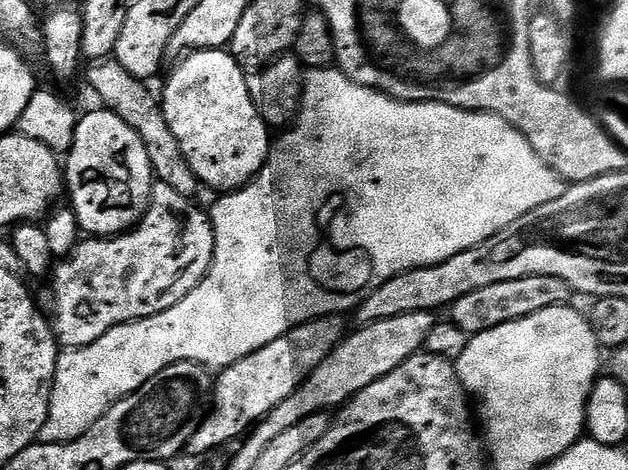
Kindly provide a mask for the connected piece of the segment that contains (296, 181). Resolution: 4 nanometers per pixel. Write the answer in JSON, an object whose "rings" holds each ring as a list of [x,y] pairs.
{"rings":[[[312,69],[307,72],[306,78],[302,83],[300,110],[291,126],[289,126],[281,135],[284,136],[282,136],[277,143],[275,140],[275,142],[271,144],[270,154],[264,163],[263,169],[244,187],[241,187],[239,191],[221,194],[219,198],[217,198],[220,200],[213,205],[212,211],[210,210],[212,228],[214,229],[214,257],[212,258],[212,264],[206,273],[206,277],[196,288],[194,288],[194,290],[192,290],[186,297],[182,297],[182,301],[178,301],[178,305],[174,305],[170,309],[166,309],[154,317],[118,325],[114,329],[107,331],[102,337],[98,337],[98,341],[94,341],[85,347],[74,347],[65,350],[63,354],[57,358],[56,376],[52,382],[50,409],[48,410],[48,416],[46,417],[46,425],[42,425],[42,429],[40,430],[39,442],[73,443],[75,439],[86,434],[90,428],[93,427],[120,399],[124,399],[130,393],[142,389],[142,385],[146,385],[146,381],[150,381],[150,377],[162,373],[162,369],[166,369],[170,365],[174,365],[175,363],[198,363],[205,369],[213,369],[212,367],[216,367],[215,369],[223,369],[230,365],[234,365],[238,361],[242,361],[246,357],[250,357],[252,353],[262,349],[264,345],[270,345],[272,341],[278,341],[278,337],[287,335],[288,332],[299,323],[306,323],[310,319],[319,319],[326,315],[345,313],[344,311],[350,310],[351,307],[352,310],[359,308],[360,304],[364,302],[364,296],[374,293],[382,285],[386,285],[386,281],[390,281],[394,277],[398,277],[407,271],[413,271],[415,267],[433,267],[439,263],[445,263],[446,261],[450,261],[450,257],[458,257],[458,253],[466,253],[466,249],[474,249],[478,245],[482,245],[490,237],[497,235],[502,229],[514,225],[514,221],[526,217],[526,213],[530,213],[534,209],[538,209],[542,205],[546,205],[550,201],[562,197],[562,193],[566,189],[564,180],[558,178],[555,173],[542,162],[538,157],[538,153],[534,153],[534,149],[530,149],[526,137],[522,137],[522,133],[518,133],[518,129],[514,129],[506,121],[502,121],[502,117],[488,115],[484,111],[463,111],[462,109],[451,107],[445,103],[401,103],[399,99],[392,99],[389,95],[382,95],[379,91],[373,91],[371,87],[358,86],[358,84],[353,83],[352,80],[339,69]]]}

